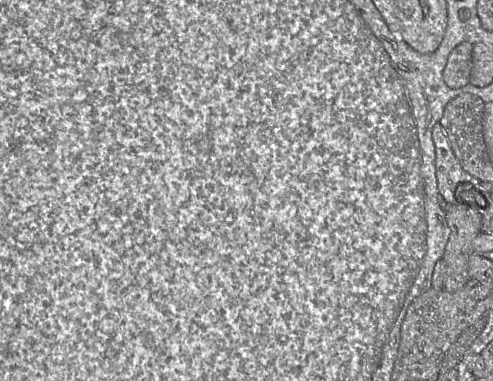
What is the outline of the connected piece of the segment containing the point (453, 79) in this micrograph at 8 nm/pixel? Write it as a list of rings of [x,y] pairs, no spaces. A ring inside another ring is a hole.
[[[463,41],[449,54],[443,70],[443,80],[451,89],[461,88],[470,83],[473,44]]]

